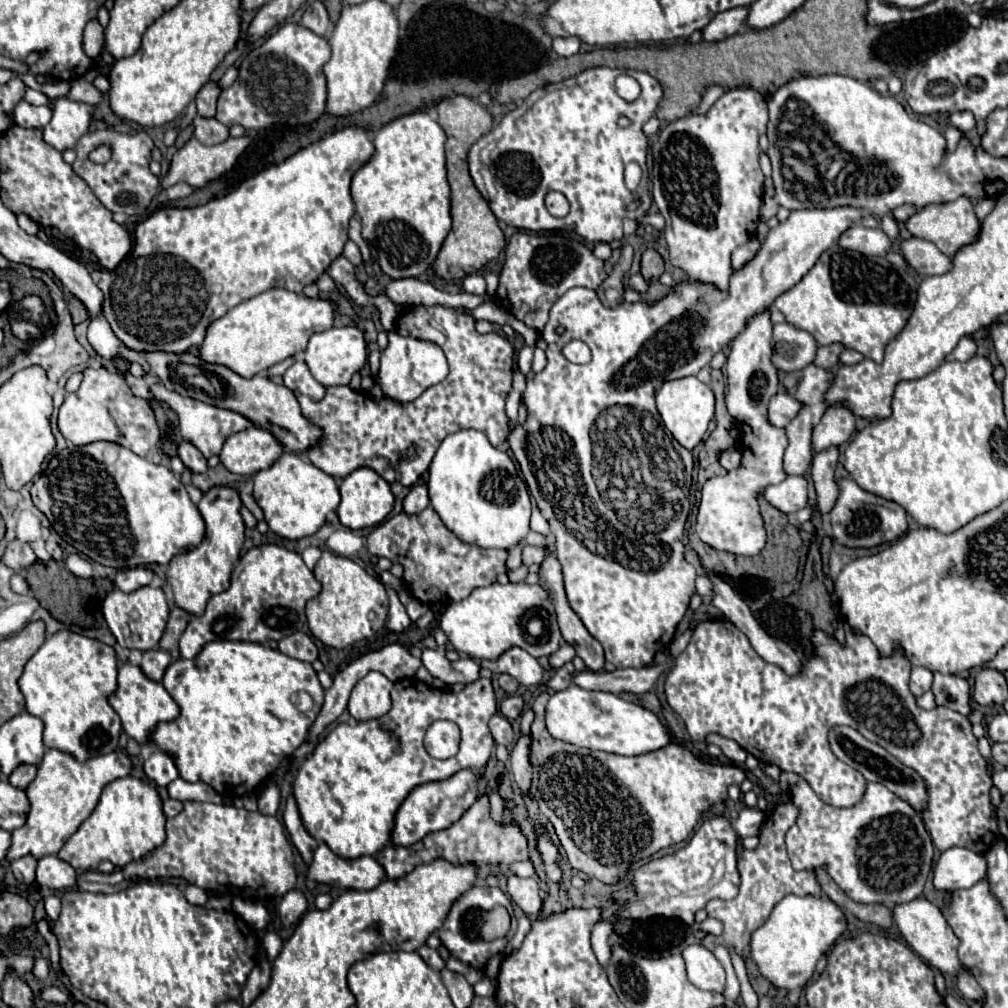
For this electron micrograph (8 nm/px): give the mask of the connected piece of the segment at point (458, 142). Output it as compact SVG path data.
M454 96L454 98L444 98L438 104L438 124L448 134L446 166L448 166L448 182L452 188L450 204L452 204L452 220L454 220L452 232L444 240L444 246L434 264L436 276L444 280L460 280L468 274L478 272L486 262L498 258L498 254L506 246L504 232L500 230L494 212L490 210L488 202L474 186L468 172L468 150L478 138L482 138L492 130L492 122L494 122L492 114L472 98Z

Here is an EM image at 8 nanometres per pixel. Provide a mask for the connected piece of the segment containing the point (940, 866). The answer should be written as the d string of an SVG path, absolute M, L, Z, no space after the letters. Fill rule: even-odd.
M948 848L940 854L934 866L936 890L972 888L986 876L986 858L966 848Z

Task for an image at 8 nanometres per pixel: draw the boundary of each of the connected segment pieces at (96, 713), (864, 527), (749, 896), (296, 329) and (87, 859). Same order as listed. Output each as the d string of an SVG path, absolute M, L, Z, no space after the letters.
M60 630L54 636L50 636L40 646L40 650L28 660L18 684L26 698L26 710L44 722L46 748L68 752L78 760L108 754L118 748L118 736L122 724L120 724L120 716L114 712L114 708L108 702L108 698L118 690L118 658L112 646L70 630Z
M852 478L840 480L838 486L840 486L840 496L830 512L830 524L840 544L848 548L872 548L882 542L892 542L908 530L906 510L900 504L862 490Z
M780 804L772 814L766 816L762 830L760 830L760 844L756 850L742 850L738 856L738 872L742 878L740 892L732 900L720 900L714 898L706 904L706 912L712 918L718 918L724 922L724 934L722 936L706 936L702 944L712 950L716 944L722 946L734 946L740 956L750 956L750 932L754 928L762 926L774 906L788 894L796 896L822 896L822 888L812 872L794 872L790 866L790 859L785 846L785 834L789 828L780 828L780 822L794 822L796 820L796 808L794 804Z
M274 288L234 306L226 316L214 320L200 346L200 358L222 364L244 378L252 378L290 356L302 354L314 332L334 326L334 316L336 304L330 298L308 298Z
M134 776L110 782L94 812L82 822L78 832L60 848L58 858L76 870L96 870L102 860L110 860L116 868L140 860L144 854L166 842L166 816L156 786Z

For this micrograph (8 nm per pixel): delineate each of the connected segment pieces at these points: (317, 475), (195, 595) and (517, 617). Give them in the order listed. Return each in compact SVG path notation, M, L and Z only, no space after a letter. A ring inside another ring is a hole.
M286 450L272 468L254 476L254 498L264 510L264 520L270 530L288 540L300 540L318 532L318 528L326 522L328 512L336 510L340 504L336 480L316 468L302 454L290 450Z
M216 486L202 496L198 510L206 522L206 536L200 546L180 556L174 556L174 560L170 560L166 570L166 580L172 588L176 608L192 616L202 616L208 600L230 586L234 560L238 560L244 544L244 520L240 516L240 506L242 506L240 496L232 488Z
M526 582L476 588L466 600L448 604L440 618L440 628L448 636L454 650L476 660L494 660L512 646L520 646L534 658L542 658L556 652L562 642L562 632L548 590L540 584Z

